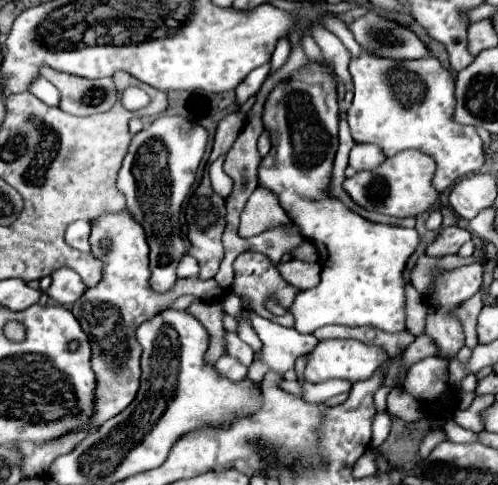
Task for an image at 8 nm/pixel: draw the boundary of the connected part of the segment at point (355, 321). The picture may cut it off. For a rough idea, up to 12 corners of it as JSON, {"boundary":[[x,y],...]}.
{"boundary":[[309,64],[265,104],[259,186],[317,246],[295,330],[405,330],[415,228],[331,196],[339,106]]}

